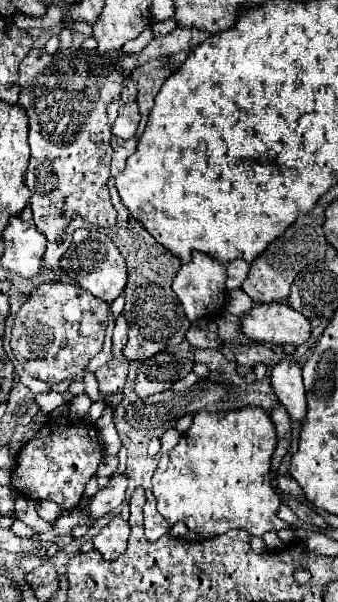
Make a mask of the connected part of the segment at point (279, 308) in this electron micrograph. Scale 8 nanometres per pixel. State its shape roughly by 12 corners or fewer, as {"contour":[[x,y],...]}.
{"contour":[[258,304],[240,318],[258,342],[302,346],[310,320],[288,304]]}

